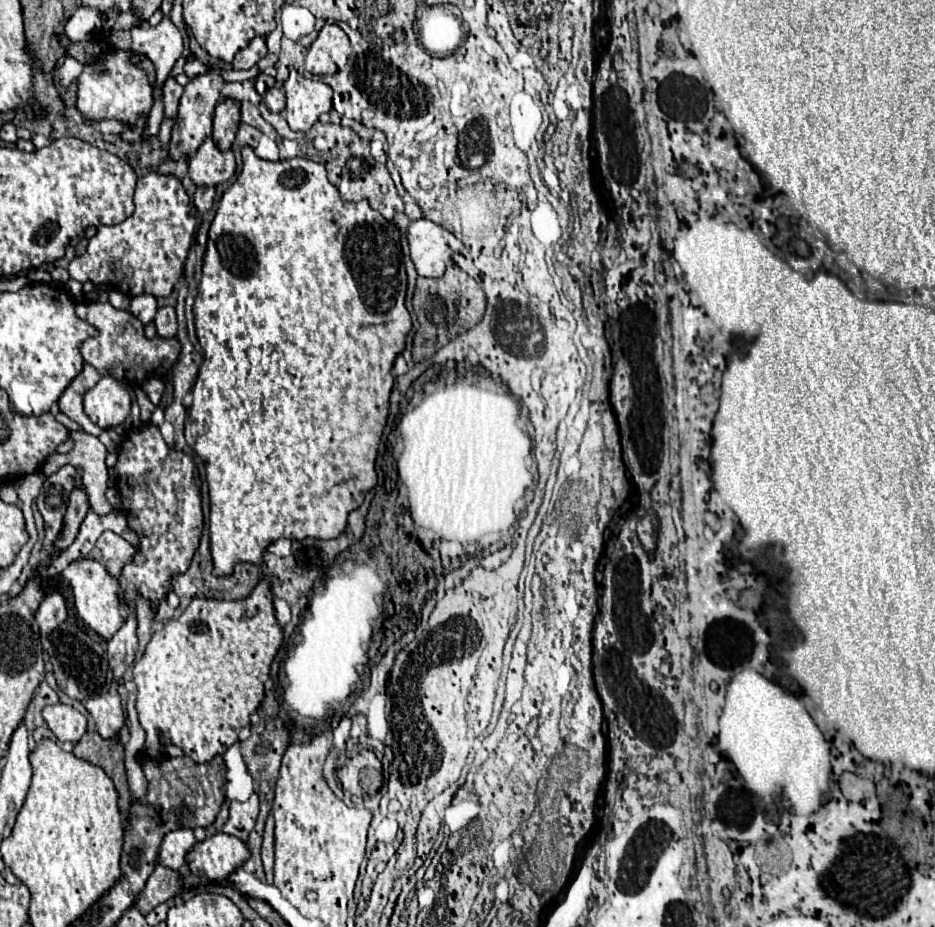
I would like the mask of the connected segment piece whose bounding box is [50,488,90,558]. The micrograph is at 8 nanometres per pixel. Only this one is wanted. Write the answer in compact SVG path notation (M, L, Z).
M74 488L74 492L70 494L70 502L68 502L68 510L66 510L66 518L64 518L64 530L62 530L62 536L58 538L56 546L54 546L54 552L50 554L52 558L58 556L62 550L66 550L76 534L78 534L78 528L84 520L84 516L88 514L90 510L90 502L88 502L88 494L84 488Z

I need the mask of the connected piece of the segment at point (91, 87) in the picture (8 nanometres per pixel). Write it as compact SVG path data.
M110 46L106 52L98 54L92 64L84 66L82 74L76 78L78 86L76 108L82 112L84 118L94 122L118 120L124 122L126 126L134 126L140 116L150 112L154 104L152 86L148 82L148 74L136 62L132 62L134 54L136 52L132 50L118 50Z

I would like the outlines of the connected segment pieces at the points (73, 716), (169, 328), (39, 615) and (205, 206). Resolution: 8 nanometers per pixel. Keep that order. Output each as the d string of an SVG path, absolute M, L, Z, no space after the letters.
M54 704L46 706L42 710L42 716L48 724L48 728L54 732L54 736L60 742L78 742L86 734L86 716L80 714L76 708L66 704Z
M172 306L160 308L158 314L156 314L156 318L154 318L154 322L156 322L158 336L162 336L162 338L176 336L176 312L174 312Z
M52 592L44 596L38 612L36 612L36 624L40 628L42 636L48 636L54 628L58 628L66 620L66 602L60 592Z
M200 186L196 188L196 194L194 194L194 206L198 212L206 212L210 210L214 204L214 188L208 188L208 186Z

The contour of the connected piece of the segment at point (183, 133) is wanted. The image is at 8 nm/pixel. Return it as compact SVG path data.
M210 68L206 74L192 78L184 86L176 124L172 128L172 136L170 136L170 144L168 144L168 154L172 160L182 160L182 158L192 156L202 146L202 142L212 134L212 114L214 114L214 106L220 98L222 86L224 86L224 80L216 68Z

